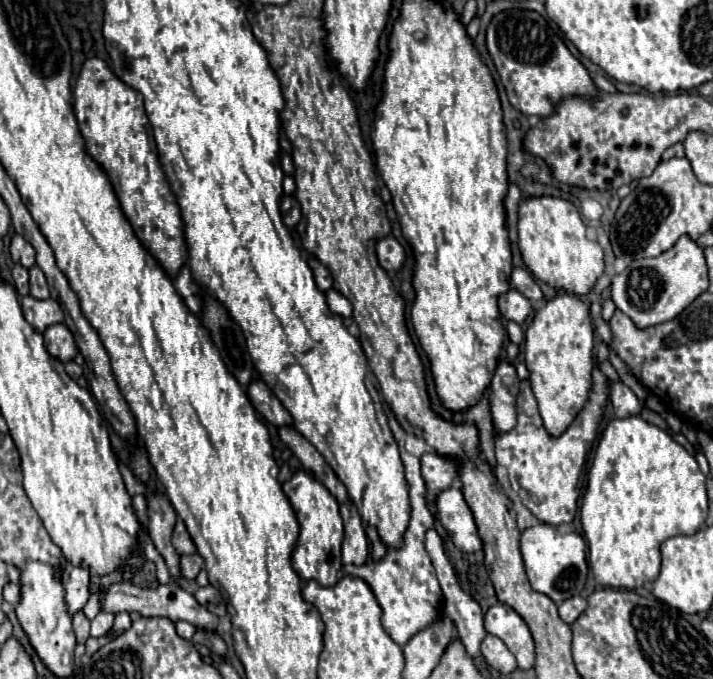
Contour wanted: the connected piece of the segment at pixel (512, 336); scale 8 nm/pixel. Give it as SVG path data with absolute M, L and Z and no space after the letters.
M512 321L506 325L506 332L509 340L516 345L520 345L524 341L524 331L520 325Z

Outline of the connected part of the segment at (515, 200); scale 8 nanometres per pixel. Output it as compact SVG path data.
M510 184L506 195L505 209L507 213L507 225L509 239L512 243L516 243L518 239L517 222L518 222L518 206L522 199L521 191L515 184Z

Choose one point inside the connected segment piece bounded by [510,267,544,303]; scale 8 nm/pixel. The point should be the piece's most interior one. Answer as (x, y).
(522, 280)

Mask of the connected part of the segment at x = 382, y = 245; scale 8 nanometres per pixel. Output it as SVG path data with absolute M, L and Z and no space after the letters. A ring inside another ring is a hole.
M386 235L386 237L376 241L376 257L378 257L380 267L392 273L392 271L398 271L402 267L406 253L404 253L402 245L392 235Z

